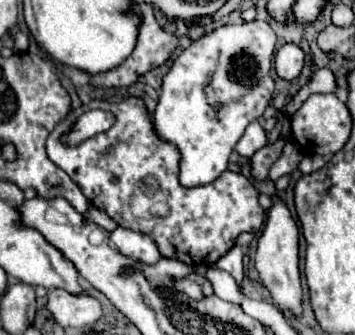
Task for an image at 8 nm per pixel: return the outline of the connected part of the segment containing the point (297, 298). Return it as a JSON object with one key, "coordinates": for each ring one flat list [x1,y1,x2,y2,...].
{"coordinates":[[274,198,274,204,268,212,266,226,258,240,256,250,256,270,260,274,262,284,270,290,272,302,280,312,290,312,296,318,302,316,302,284,298,272,298,226,290,216,284,200]]}

